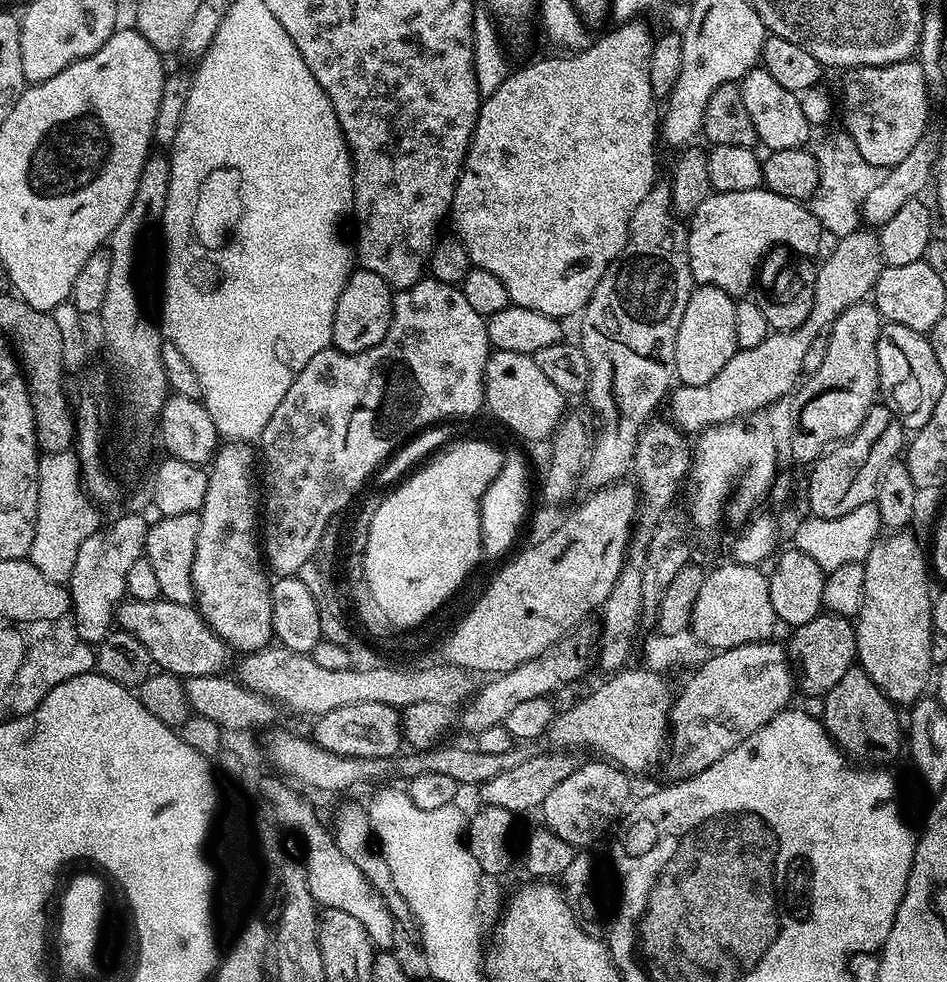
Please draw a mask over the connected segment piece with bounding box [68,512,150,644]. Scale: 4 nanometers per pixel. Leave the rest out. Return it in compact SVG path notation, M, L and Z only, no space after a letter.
M127 512L108 526L99 527L78 548L76 562L68 581L72 614L80 628L83 643L98 644L111 631L115 611L127 595L125 578L134 562L143 557L149 521L140 512Z

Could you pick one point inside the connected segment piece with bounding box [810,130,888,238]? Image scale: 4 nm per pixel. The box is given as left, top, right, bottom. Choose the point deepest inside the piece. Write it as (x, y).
(844, 178)

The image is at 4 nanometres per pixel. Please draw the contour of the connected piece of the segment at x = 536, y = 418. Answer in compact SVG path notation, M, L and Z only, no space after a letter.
M493 351L489 355L484 367L484 402L487 411L492 411L514 435L521 436L524 440L547 441L552 433L560 427L560 421L566 415L564 392L558 390L558 386L554 386L554 382L550 382L550 378L546 378L546 374L542 374L538 362L534 362L531 356L517 352Z

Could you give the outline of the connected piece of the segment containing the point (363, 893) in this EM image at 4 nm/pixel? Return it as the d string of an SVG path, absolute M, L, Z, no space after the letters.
M268 774L263 777L259 791L264 792L265 798L268 799L268 804L272 807L271 815L285 829L288 827L300 832L301 838L304 839L302 867L308 889L312 897L316 899L317 905L321 909L346 910L346 914L350 914L350 918L358 918L358 922L362 922L362 930L366 930L366 934L372 940L373 949L391 949L392 943L396 940L398 921L386 906L384 899L376 893L376 887L368 881L366 874L362 874L362 870L358 870L358 866L354 866L354 862L350 862L350 858L346 858L346 854L342 854L342 850L338 850L333 833L326 832L323 826L316 821L316 812L312 809L311 802L303 800L295 792L297 789L291 783L285 782L275 775L272 776Z

